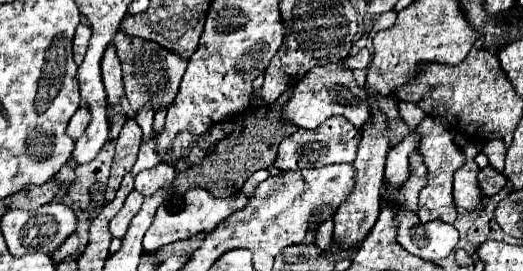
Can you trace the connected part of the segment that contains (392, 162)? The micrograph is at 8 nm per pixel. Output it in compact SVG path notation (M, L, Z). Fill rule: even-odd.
M406 135L402 143L392 147L386 157L386 185L390 189L400 187L408 179L408 153L420 145L420 135Z

